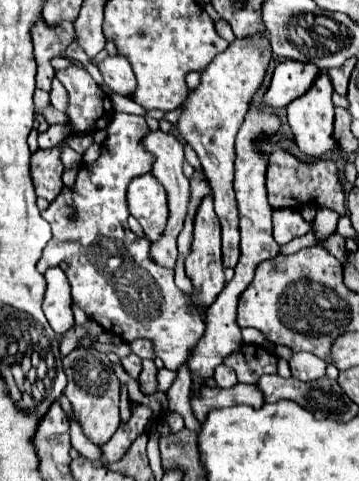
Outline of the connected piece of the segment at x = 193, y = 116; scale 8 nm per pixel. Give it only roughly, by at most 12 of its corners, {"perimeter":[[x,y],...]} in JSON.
{"perimeter":[[269,33],[235,39],[201,73],[179,139],[201,159],[239,261],[235,135],[273,61]]}

